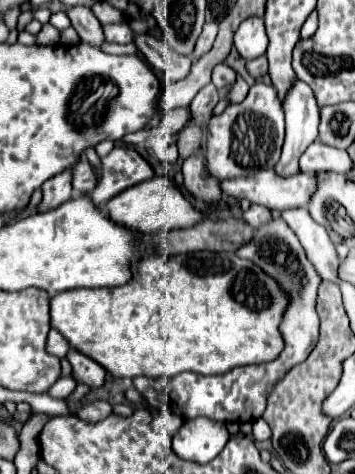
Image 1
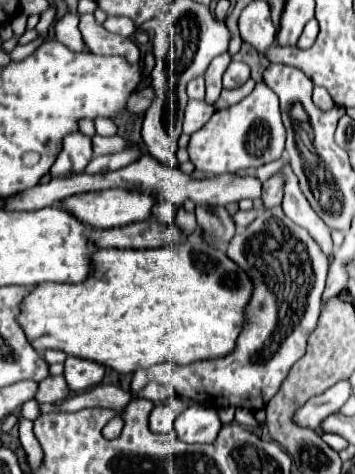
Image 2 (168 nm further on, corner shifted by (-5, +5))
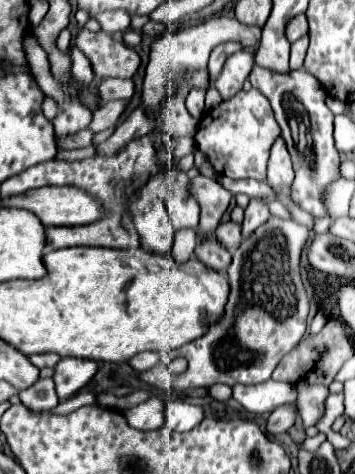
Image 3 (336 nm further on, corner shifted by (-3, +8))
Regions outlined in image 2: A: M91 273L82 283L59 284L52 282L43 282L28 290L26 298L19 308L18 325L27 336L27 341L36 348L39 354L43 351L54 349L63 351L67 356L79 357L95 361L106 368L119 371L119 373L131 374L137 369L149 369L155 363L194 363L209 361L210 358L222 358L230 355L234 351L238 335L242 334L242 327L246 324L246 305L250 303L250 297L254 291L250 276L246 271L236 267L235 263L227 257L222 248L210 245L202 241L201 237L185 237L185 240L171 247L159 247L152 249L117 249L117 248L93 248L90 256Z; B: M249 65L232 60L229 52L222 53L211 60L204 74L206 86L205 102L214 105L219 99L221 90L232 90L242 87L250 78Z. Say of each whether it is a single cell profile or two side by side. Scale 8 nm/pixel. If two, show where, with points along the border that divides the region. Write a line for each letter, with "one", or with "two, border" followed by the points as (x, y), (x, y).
A: one
B: two, border (231, 59), (221, 77), (223, 89)

